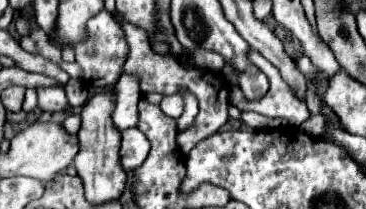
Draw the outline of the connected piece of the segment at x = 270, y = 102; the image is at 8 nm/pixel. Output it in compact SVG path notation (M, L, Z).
M249 50L249 58L251 58L251 62L255 62L255 66L261 66L265 76L269 78L269 86L271 86L269 94L265 94L263 100L259 100L259 102L249 102L238 86L231 85L230 103L237 106L239 110L253 110L253 112L259 112L269 118L285 118L285 120L289 120L291 126L303 124L311 116L307 104L297 100L297 96L283 82L279 70L269 60L265 60L259 52Z

